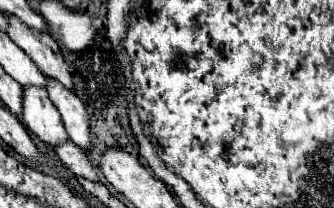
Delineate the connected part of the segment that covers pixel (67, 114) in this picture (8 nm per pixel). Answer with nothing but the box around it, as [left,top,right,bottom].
[47,79,93,155]

